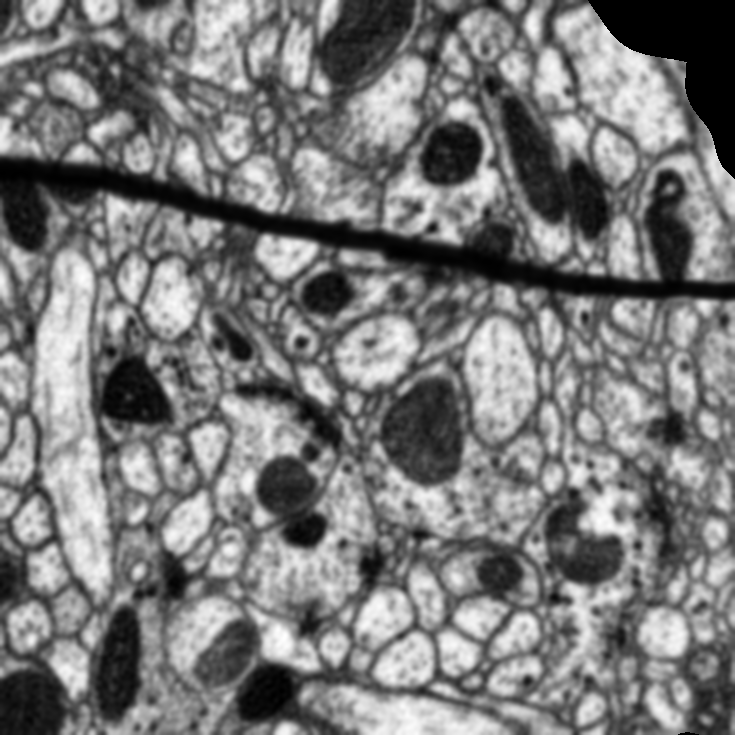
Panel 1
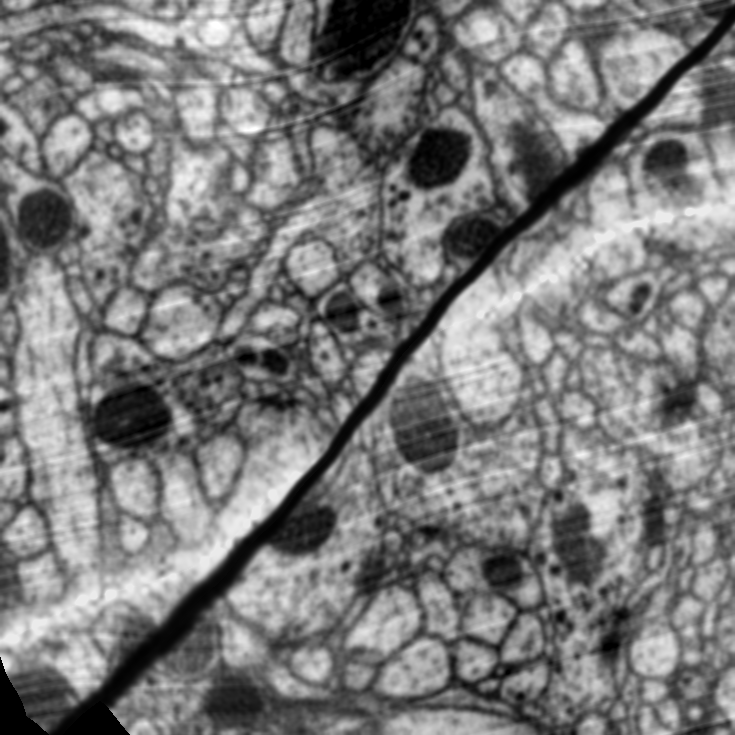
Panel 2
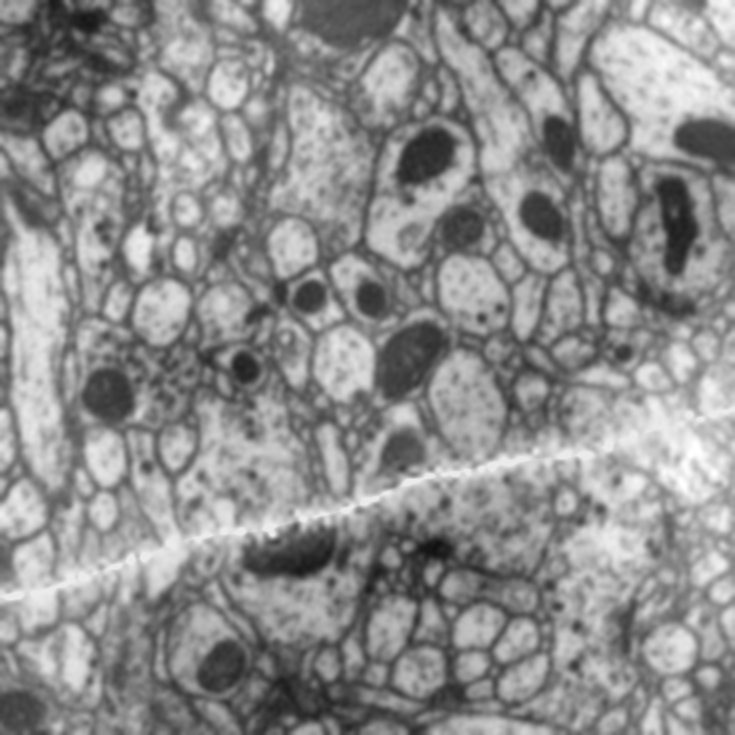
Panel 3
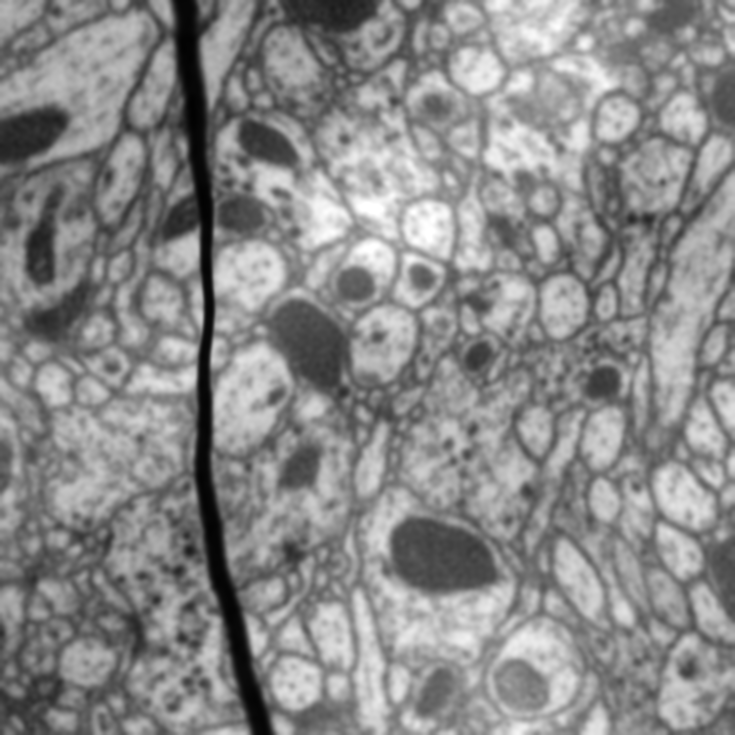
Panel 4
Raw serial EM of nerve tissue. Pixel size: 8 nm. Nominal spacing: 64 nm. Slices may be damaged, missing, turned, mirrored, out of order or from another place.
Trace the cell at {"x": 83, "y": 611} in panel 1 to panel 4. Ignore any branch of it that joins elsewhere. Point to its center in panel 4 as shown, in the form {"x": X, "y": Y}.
{"x": 668, "y": 596}

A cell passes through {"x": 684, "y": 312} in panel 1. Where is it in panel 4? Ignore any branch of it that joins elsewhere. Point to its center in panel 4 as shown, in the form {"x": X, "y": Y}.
{"x": 53, "y": 387}

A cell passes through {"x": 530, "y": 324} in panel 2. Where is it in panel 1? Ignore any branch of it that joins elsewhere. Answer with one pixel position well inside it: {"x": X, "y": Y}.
{"x": 551, "y": 329}

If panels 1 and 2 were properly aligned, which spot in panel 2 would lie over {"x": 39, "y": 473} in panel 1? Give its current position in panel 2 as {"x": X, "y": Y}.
{"x": 31, "y": 493}

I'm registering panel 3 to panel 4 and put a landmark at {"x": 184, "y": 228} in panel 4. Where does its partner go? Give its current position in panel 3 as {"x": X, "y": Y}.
{"x": 548, "y": 236}

